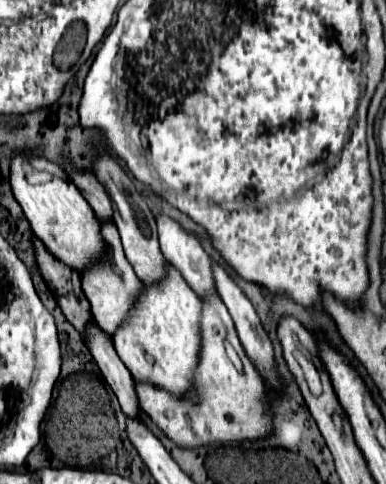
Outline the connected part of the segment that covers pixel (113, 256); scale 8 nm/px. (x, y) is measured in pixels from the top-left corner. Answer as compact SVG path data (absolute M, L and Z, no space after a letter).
M101 223L103 229L103 237L107 241L107 257L103 263L93 263L93 267L85 273L81 273L81 283L85 289L85 295L91 303L93 309L93 317L95 323L107 333L107 335L115 335L117 329L127 321L133 305L137 303L137 297L141 295L141 281L137 279L137 275L133 273L129 261L125 259L123 247L121 247L121 239L119 233L115 229L113 223Z

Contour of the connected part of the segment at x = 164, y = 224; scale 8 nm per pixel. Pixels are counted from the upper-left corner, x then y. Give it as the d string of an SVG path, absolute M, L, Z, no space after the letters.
M165 215L157 217L157 227L163 257L181 273L181 277L185 277L185 283L197 293L197 297L207 299L215 293L217 285L213 277L213 263L199 241Z

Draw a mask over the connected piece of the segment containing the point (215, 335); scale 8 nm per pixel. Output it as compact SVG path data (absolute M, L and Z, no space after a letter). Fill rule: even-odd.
M215 295L203 303L203 347L197 367L197 391L197 399L189 403L179 397L169 397L169 393L161 393L161 389L153 389L151 385L137 383L141 409L181 449L197 449L209 443L257 441L275 433L271 403L263 379L245 355L227 307ZM229 347L241 361L239 369Z

